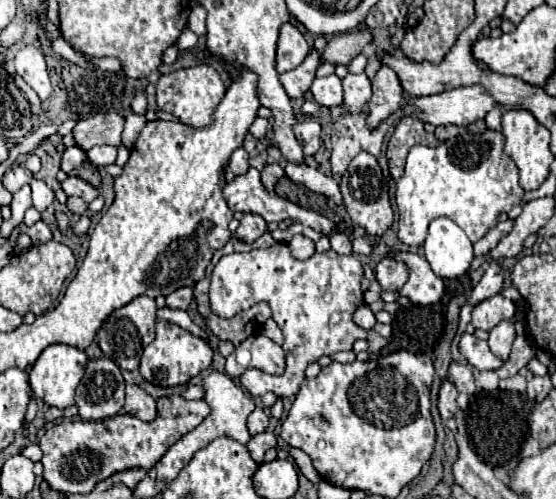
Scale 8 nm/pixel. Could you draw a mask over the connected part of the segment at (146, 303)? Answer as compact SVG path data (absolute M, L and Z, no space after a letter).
M137 296L129 304L117 308L107 316L107 320L97 330L97 344L107 358L111 358L121 370L135 370L139 366L139 358L145 346L155 338L155 322L157 322L157 304L149 296Z

